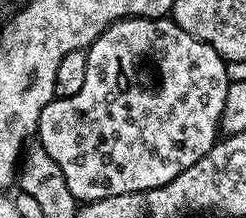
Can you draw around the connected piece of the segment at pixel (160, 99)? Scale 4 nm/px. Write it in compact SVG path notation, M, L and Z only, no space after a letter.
M168 16L129 17L108 25L87 50L87 76L76 95L58 97L43 107L36 136L59 163L78 202L148 192L171 183L219 140L220 119L230 84L227 62L207 43L195 39Z

